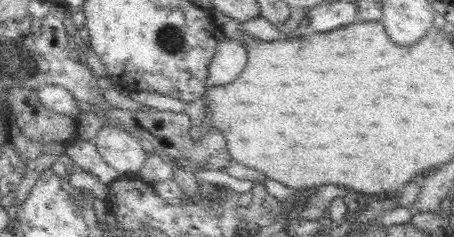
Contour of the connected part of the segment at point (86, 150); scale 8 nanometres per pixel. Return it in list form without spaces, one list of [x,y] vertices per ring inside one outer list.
[[[76,140],[65,152],[73,160],[76,170],[96,175],[106,186],[119,179],[120,173],[111,167],[97,151],[95,140]]]

